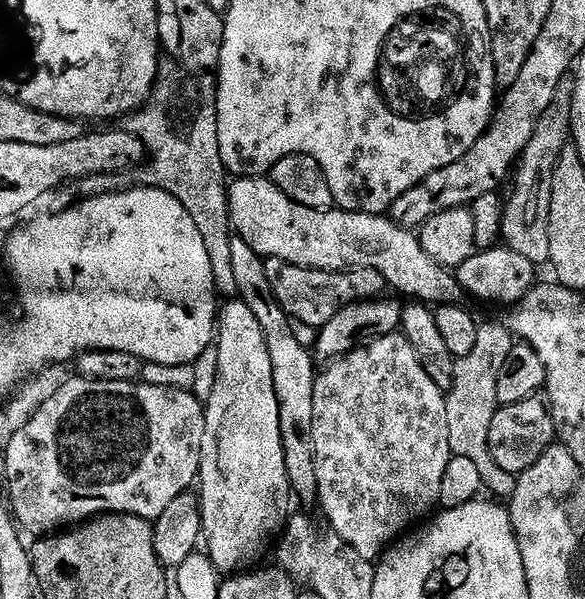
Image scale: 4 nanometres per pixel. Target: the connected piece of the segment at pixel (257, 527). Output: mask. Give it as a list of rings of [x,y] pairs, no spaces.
[[[228,300],[219,307],[218,310],[218,341],[215,343],[218,348],[218,380],[214,380],[214,392],[206,400],[203,407],[205,420],[202,429],[199,431],[200,442],[198,441],[198,457],[200,459],[200,477],[198,479],[198,497],[200,504],[201,520],[203,522],[202,542],[206,547],[208,559],[210,559],[220,571],[221,575],[232,576],[237,572],[247,571],[255,567],[256,562],[264,554],[264,549],[268,545],[273,545],[274,539],[285,529],[290,517],[288,505],[294,502],[292,485],[286,472],[286,456],[282,448],[282,428],[280,427],[280,417],[278,416],[278,396],[274,392],[274,368],[270,368],[270,352],[266,348],[266,336],[262,336],[262,327],[258,324],[254,312],[246,308],[246,304],[239,300]]]

